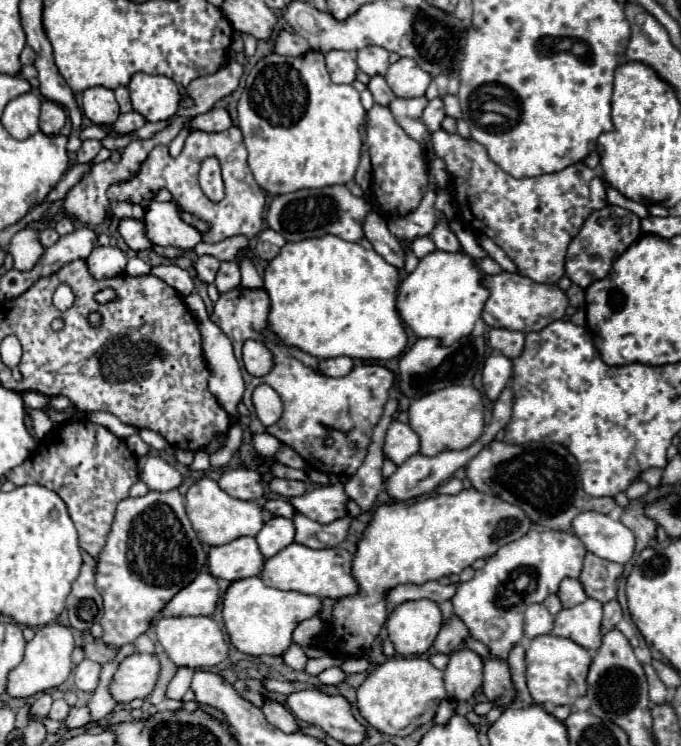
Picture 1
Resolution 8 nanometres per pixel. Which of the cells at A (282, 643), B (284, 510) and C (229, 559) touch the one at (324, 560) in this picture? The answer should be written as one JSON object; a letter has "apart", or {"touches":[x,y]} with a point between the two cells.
{"A":{"touches":[288,590]},"B":"apart","C":{"touches":[262,567]}}

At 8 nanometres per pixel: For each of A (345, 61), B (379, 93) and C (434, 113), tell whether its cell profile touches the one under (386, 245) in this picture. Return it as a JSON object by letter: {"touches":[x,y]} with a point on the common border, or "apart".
{"A":"apart","B":"apart","C":"apart"}

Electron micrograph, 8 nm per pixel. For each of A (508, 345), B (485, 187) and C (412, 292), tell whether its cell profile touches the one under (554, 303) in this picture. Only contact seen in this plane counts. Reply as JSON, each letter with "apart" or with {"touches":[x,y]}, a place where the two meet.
{"A":{"touches":[508,329]},"B":{"touches":[536,281]},"C":{"touches":[488,294]}}

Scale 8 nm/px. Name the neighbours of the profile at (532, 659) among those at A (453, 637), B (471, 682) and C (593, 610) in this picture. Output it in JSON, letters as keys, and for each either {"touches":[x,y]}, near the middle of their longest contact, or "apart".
{"A":"apart","B":"apart","C":{"touches":[573,641]}}

